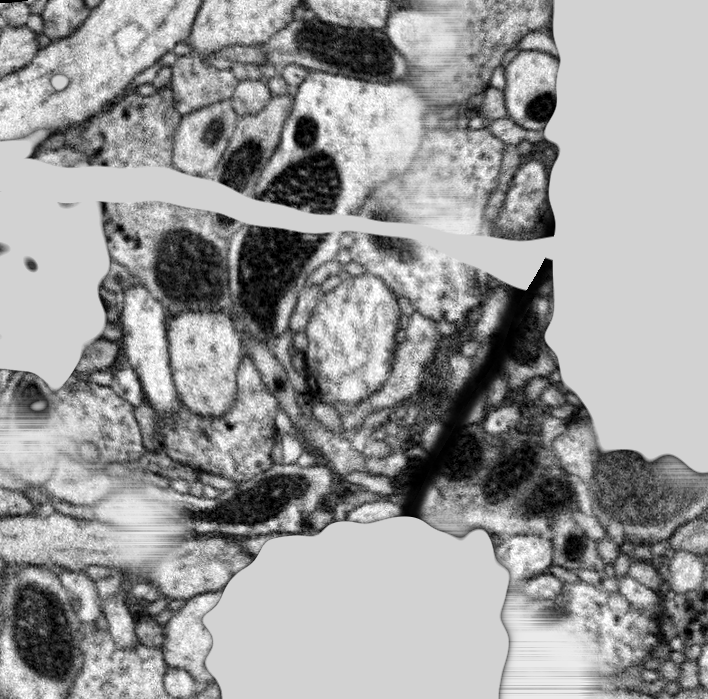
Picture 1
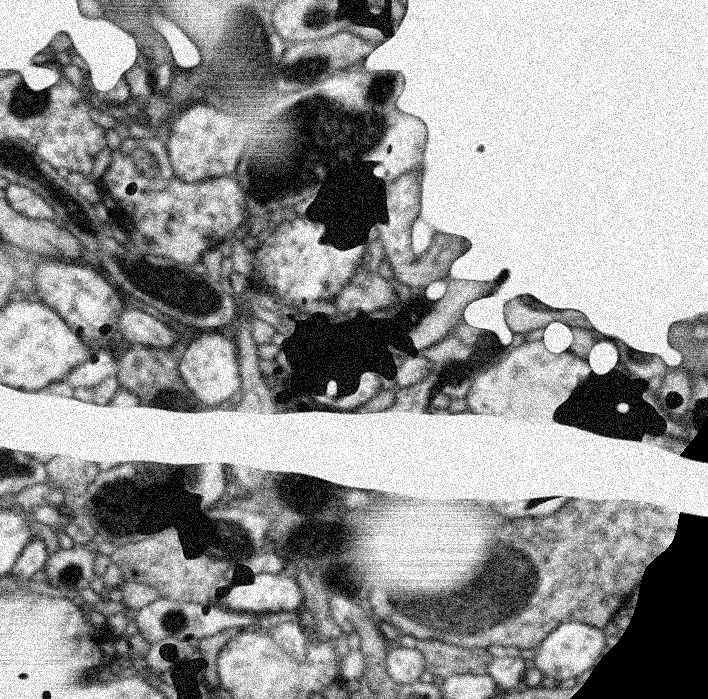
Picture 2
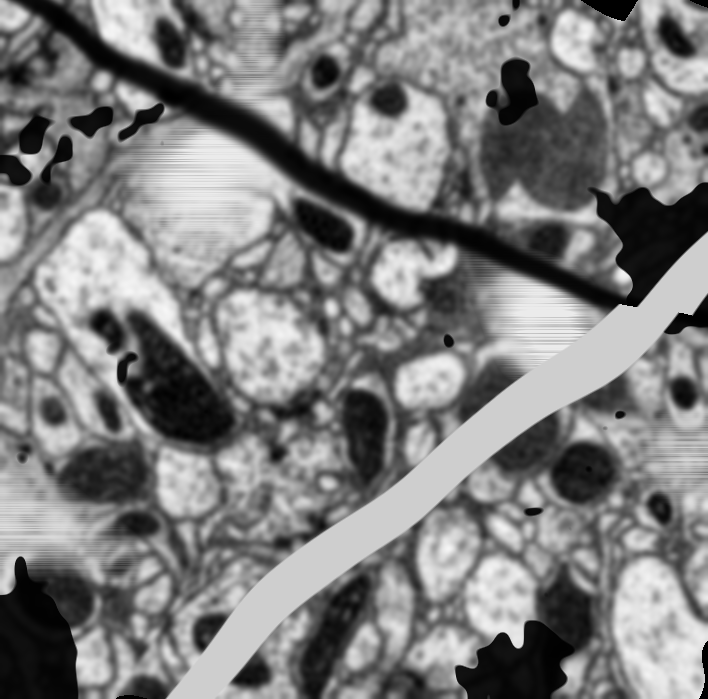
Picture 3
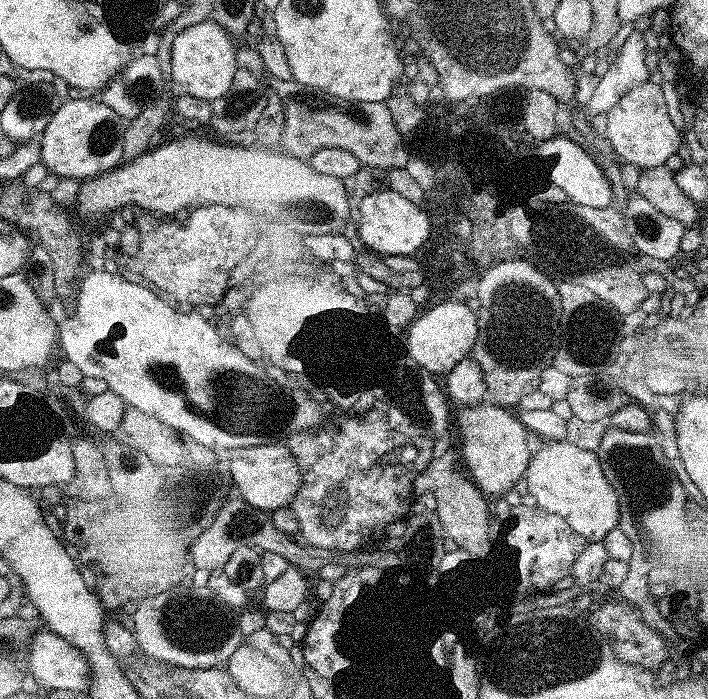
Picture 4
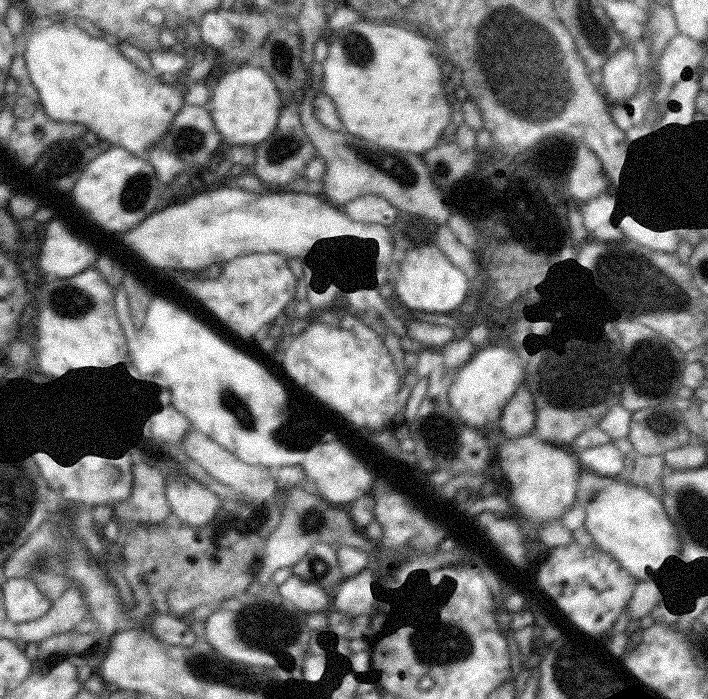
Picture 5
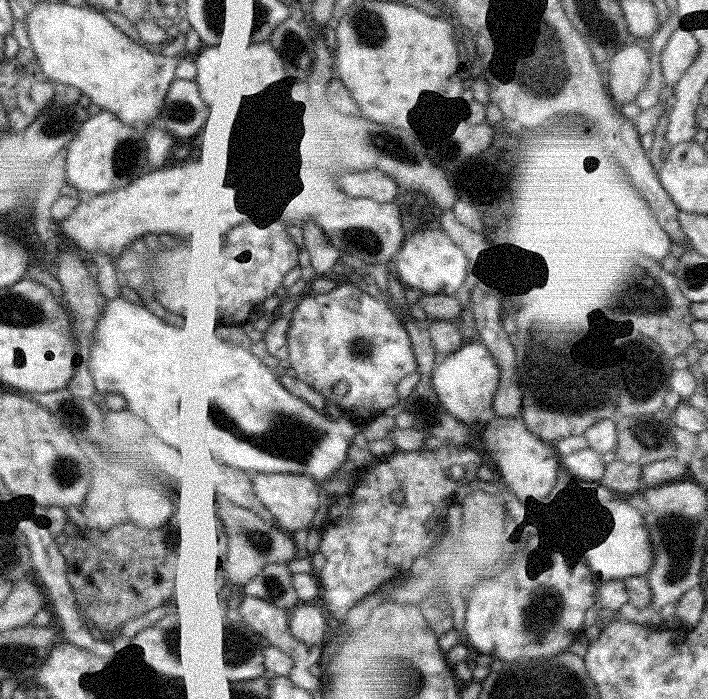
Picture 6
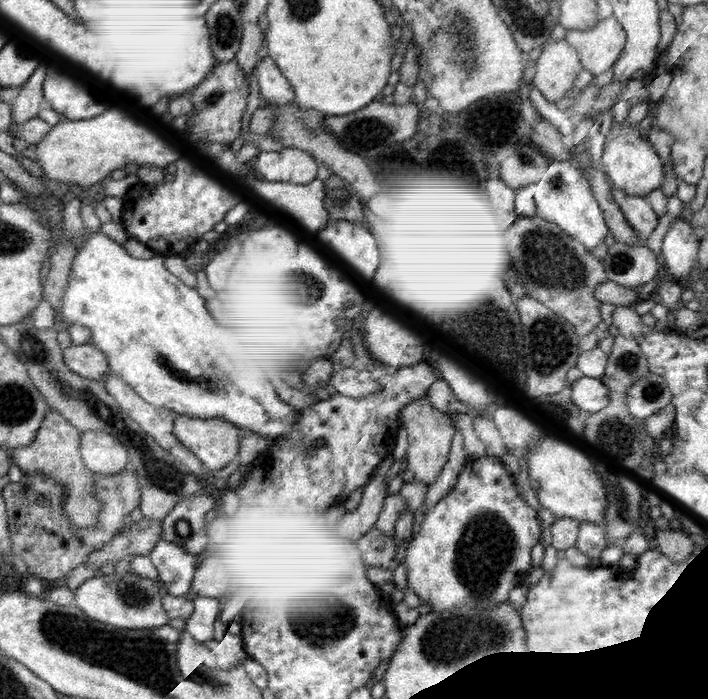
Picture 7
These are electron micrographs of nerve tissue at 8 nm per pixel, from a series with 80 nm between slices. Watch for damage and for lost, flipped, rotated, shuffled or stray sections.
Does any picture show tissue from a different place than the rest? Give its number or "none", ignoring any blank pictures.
none

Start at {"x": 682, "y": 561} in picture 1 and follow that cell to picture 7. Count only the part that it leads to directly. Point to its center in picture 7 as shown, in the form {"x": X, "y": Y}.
{"x": 557, "y": 68}

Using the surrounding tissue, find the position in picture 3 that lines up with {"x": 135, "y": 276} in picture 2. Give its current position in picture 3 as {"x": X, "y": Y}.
{"x": 369, "y": 483}

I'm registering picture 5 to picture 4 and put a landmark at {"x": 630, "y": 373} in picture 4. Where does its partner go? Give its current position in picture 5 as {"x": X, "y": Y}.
{"x": 690, "y": 408}

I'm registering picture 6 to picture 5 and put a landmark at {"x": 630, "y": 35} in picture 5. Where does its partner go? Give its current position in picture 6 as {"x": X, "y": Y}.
{"x": 636, "y": 25}

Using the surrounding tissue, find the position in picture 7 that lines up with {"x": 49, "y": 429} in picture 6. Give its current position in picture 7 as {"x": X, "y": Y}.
{"x": 0, "y": 360}

